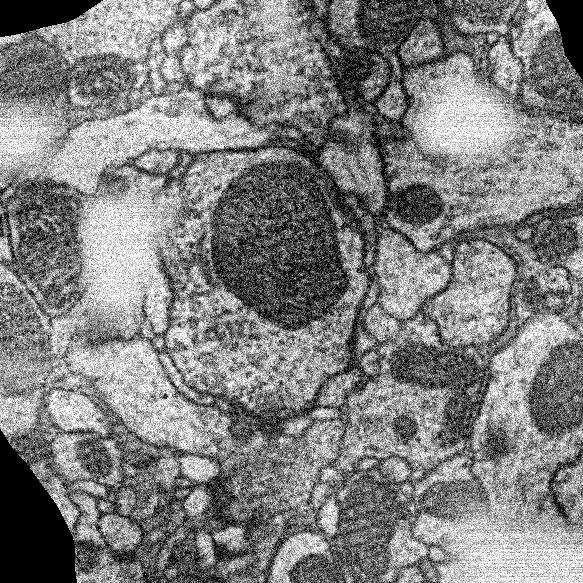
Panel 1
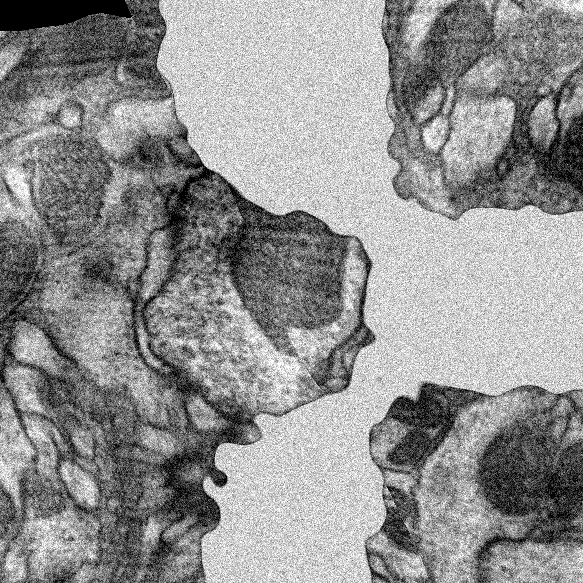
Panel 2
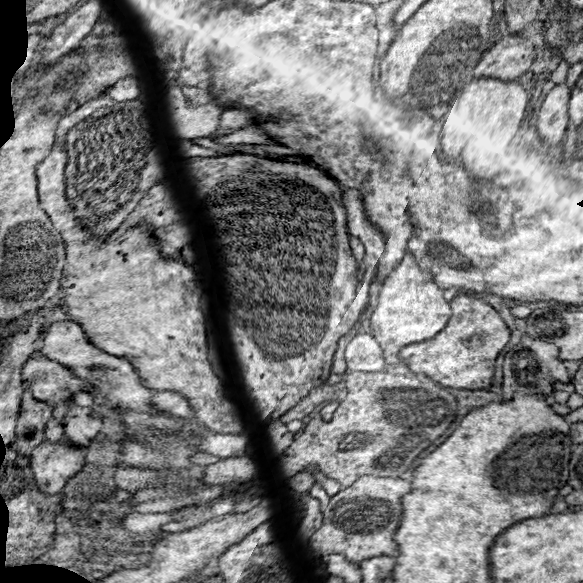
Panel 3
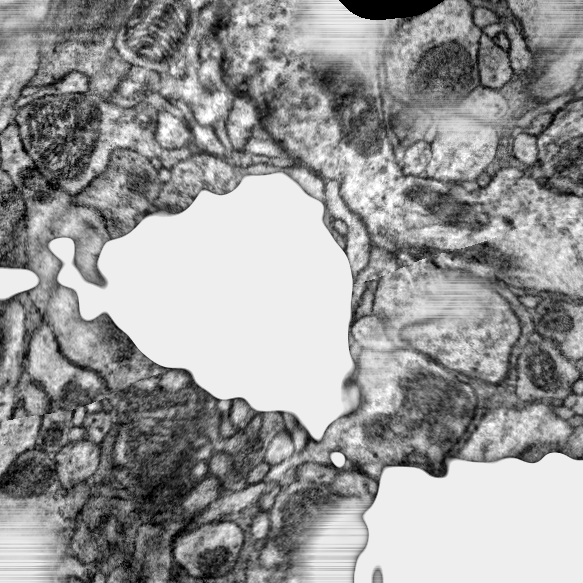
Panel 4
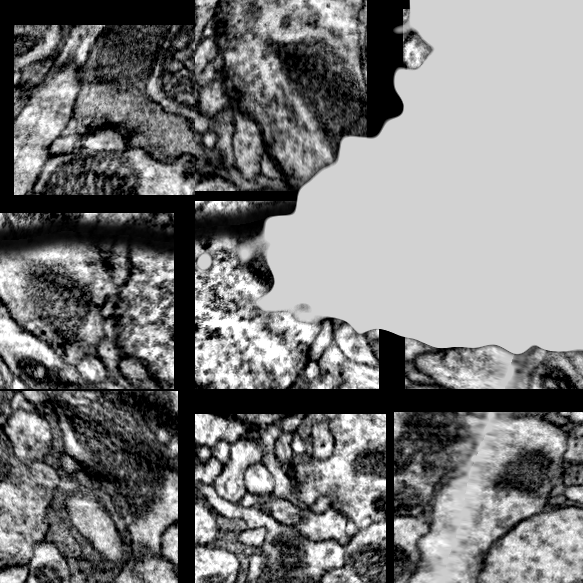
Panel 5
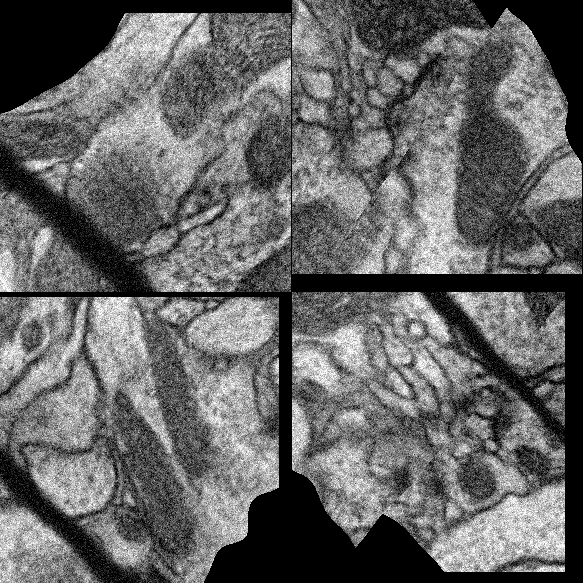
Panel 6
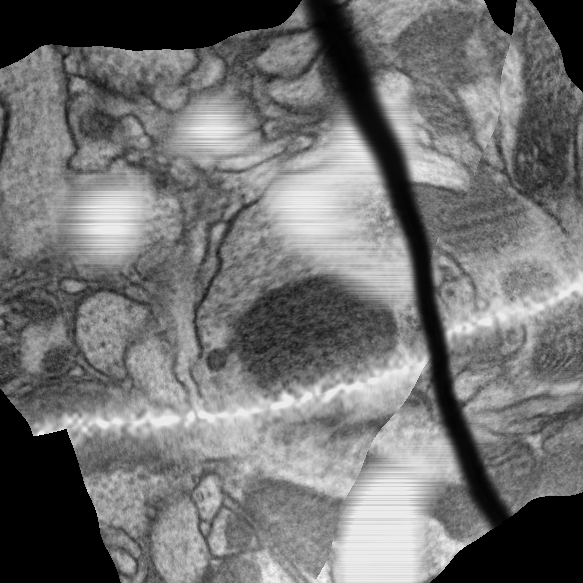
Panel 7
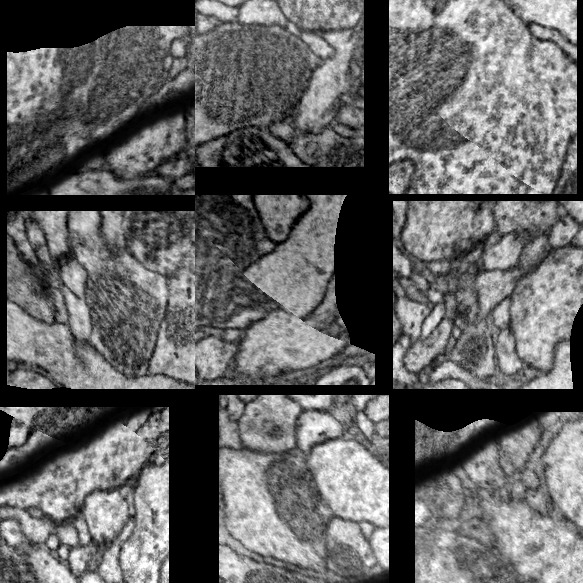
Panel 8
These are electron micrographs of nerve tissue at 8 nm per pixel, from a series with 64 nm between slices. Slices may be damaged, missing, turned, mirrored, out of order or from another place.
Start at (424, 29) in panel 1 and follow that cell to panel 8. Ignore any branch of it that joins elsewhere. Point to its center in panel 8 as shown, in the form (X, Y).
(316, 426)

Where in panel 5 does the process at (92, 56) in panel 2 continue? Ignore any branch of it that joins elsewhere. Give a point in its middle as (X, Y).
(114, 75)

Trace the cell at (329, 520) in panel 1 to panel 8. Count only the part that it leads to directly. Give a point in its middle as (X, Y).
(508, 358)

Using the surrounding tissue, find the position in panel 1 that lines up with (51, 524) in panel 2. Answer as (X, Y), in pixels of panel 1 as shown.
(89, 577)

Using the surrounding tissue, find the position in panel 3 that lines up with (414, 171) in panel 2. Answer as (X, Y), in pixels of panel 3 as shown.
(431, 172)

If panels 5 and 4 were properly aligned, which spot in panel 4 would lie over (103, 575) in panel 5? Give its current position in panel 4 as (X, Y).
(118, 580)

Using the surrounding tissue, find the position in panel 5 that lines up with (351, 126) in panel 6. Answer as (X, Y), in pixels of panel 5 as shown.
(220, 154)

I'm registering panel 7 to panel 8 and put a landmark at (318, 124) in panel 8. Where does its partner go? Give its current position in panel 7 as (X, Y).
(443, 162)

